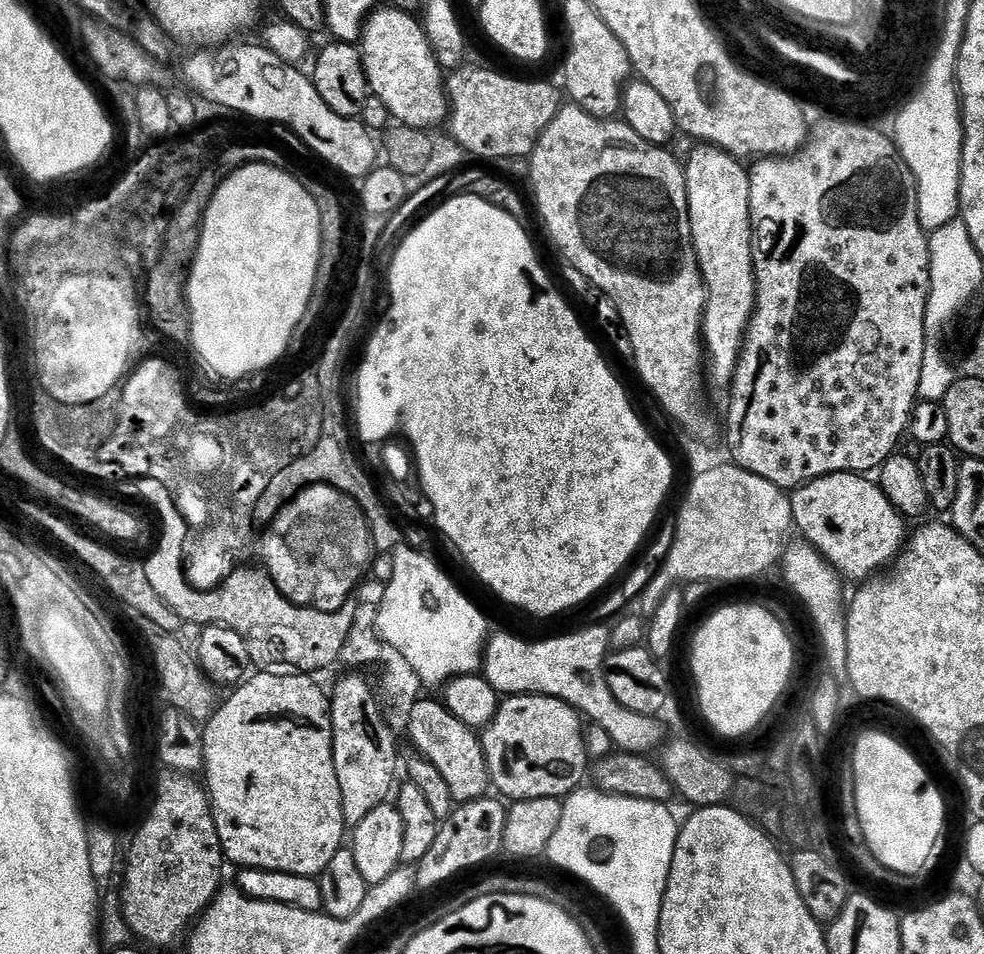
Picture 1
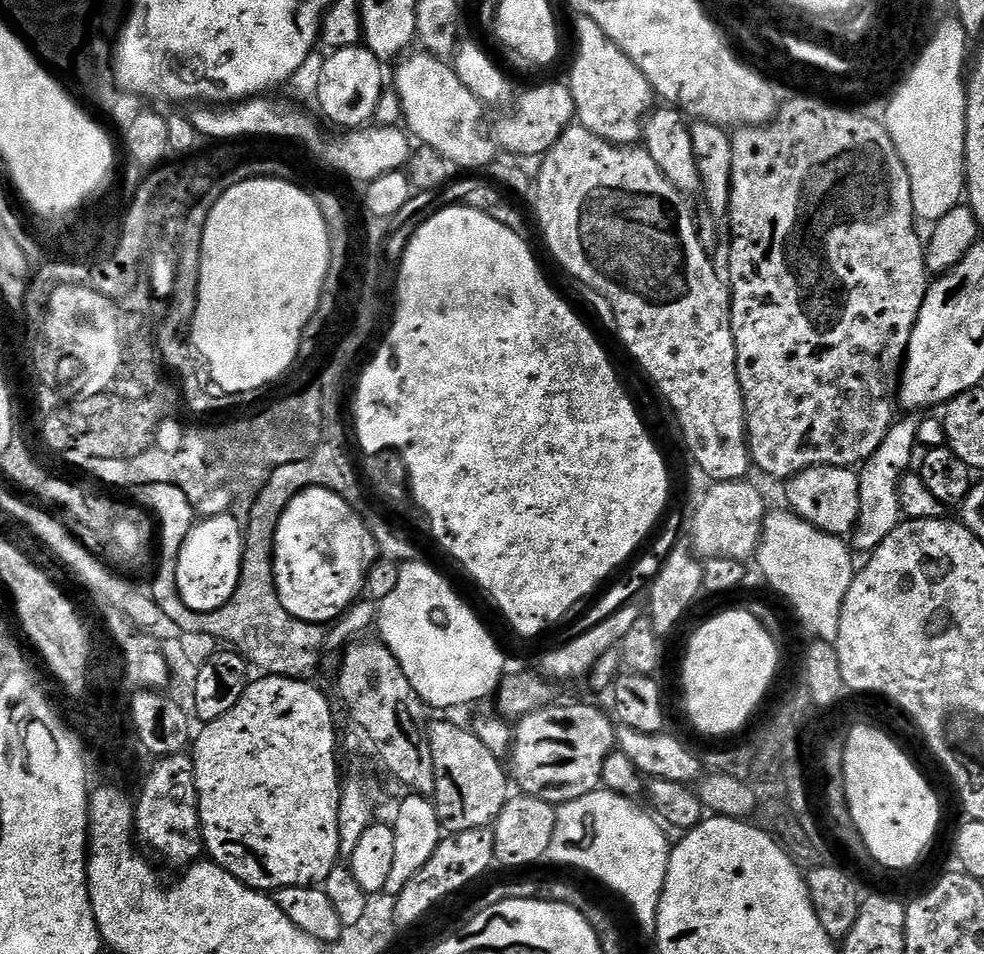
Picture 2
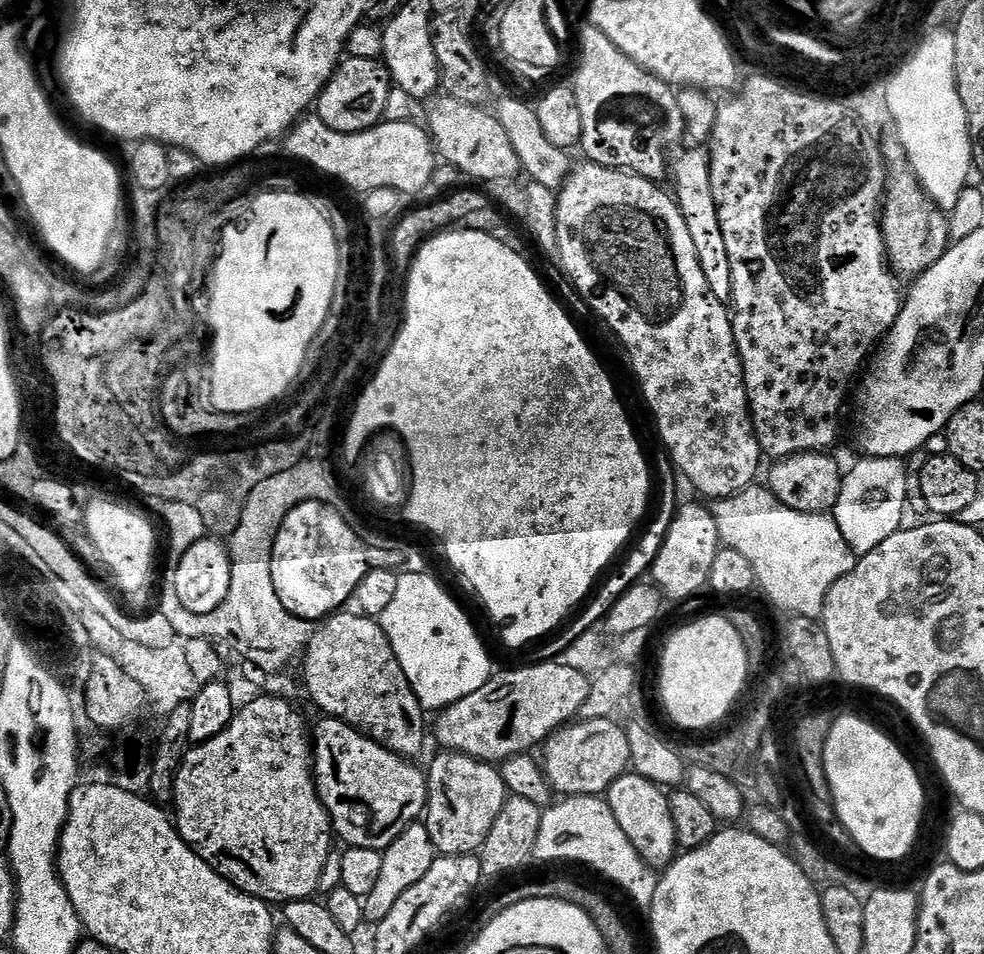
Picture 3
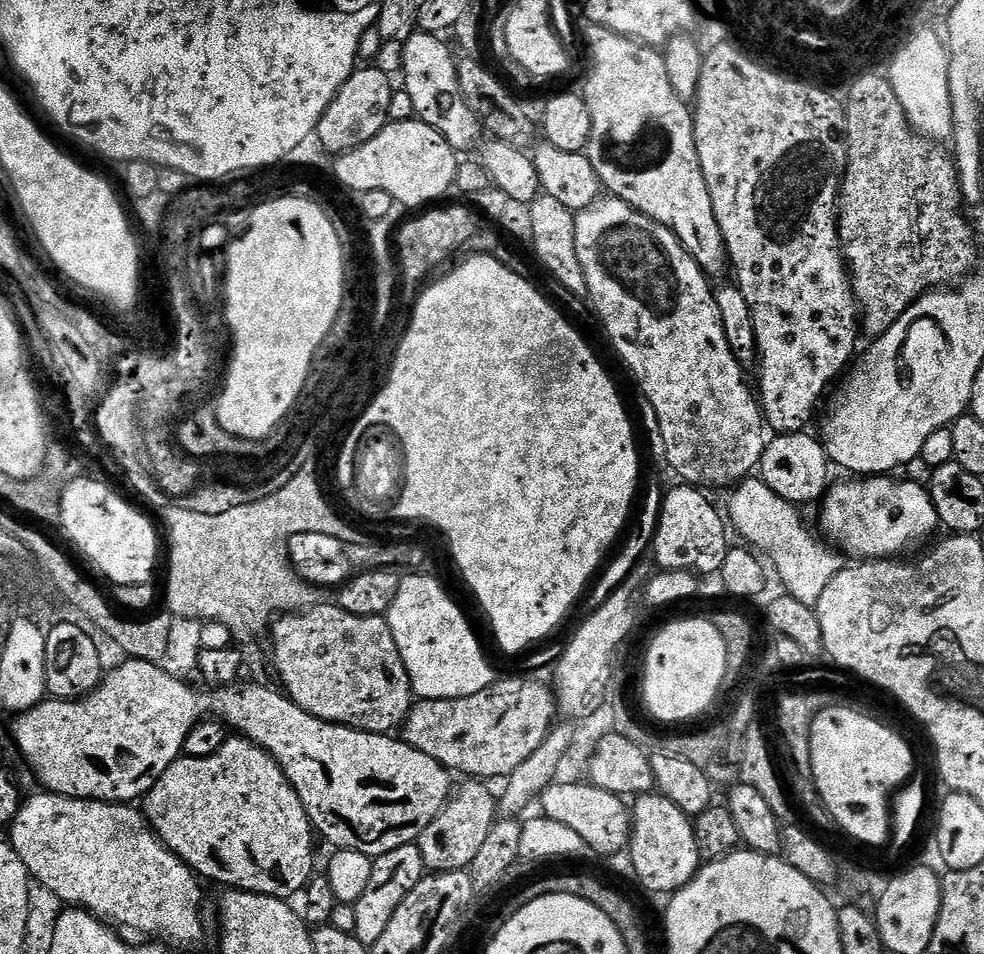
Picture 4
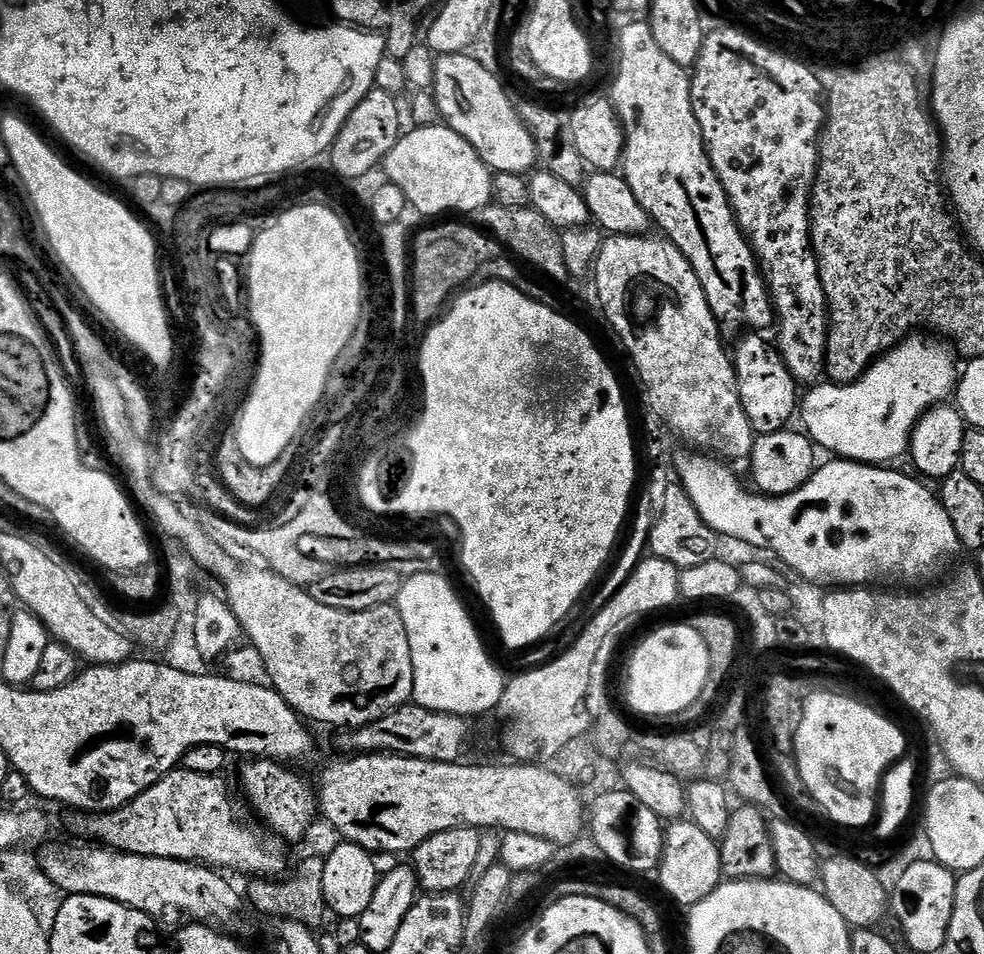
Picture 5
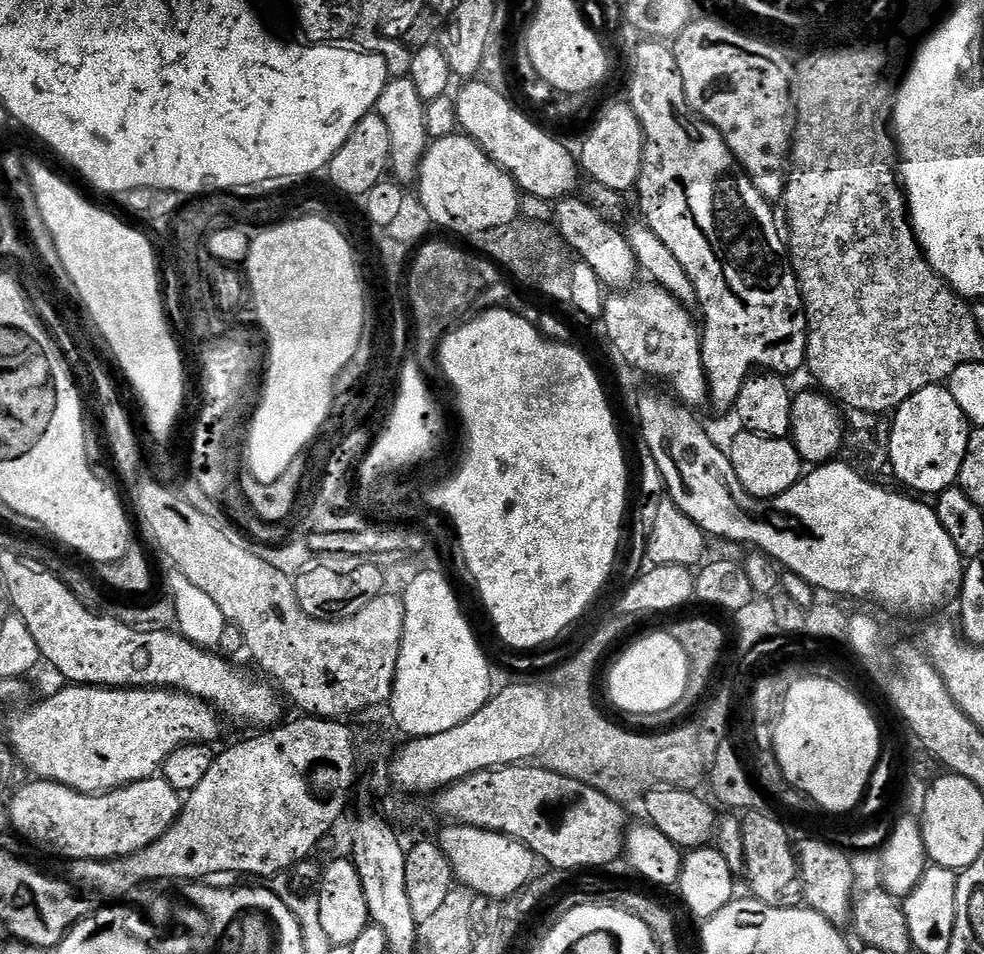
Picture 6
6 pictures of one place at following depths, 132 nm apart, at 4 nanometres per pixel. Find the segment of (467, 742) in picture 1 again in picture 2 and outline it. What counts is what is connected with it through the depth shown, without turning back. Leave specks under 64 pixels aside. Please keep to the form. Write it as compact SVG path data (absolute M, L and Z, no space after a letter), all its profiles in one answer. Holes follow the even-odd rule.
M448 720L429 723L426 728L428 745L434 758L434 803L440 827L451 834L462 830L489 827L510 795L510 776L501 757L490 754L483 742L467 727L459 728Z

